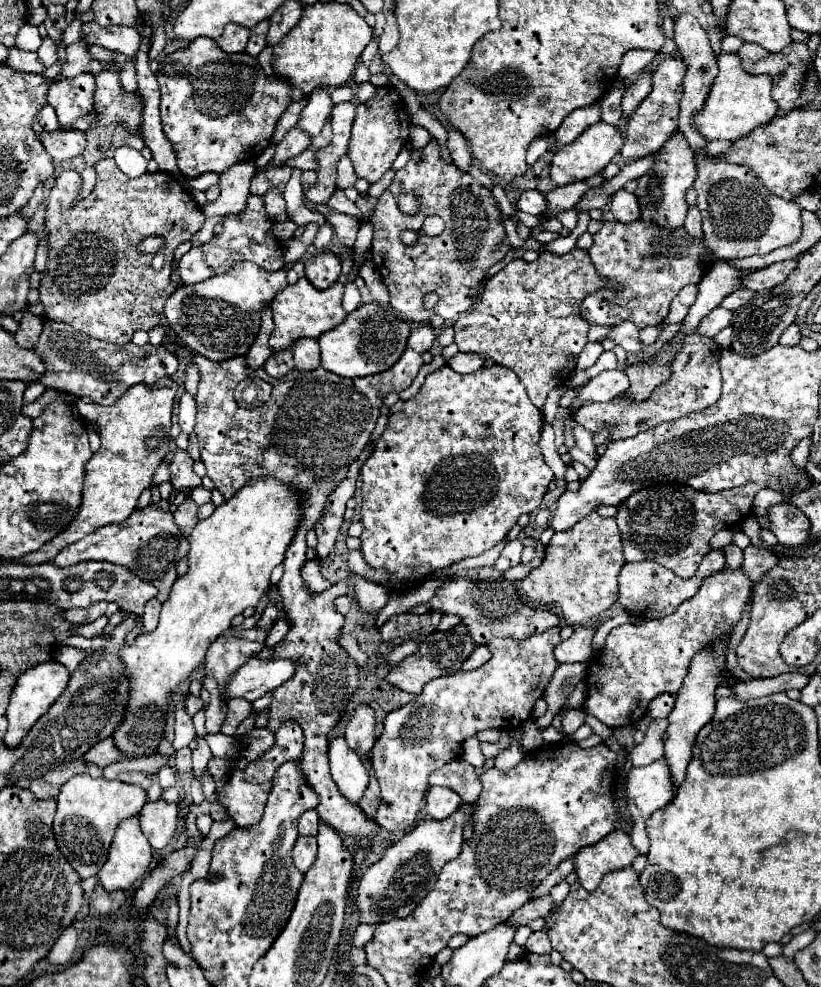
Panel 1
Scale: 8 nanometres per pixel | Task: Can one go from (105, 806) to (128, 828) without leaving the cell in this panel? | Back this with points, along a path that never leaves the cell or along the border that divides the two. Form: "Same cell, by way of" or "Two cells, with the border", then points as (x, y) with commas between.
Two cells, with the border (98, 876), (101, 867), (103, 867), (107, 860), (107, 853), (117, 825), (123, 819), (132, 818), (133, 815), (140, 814)

